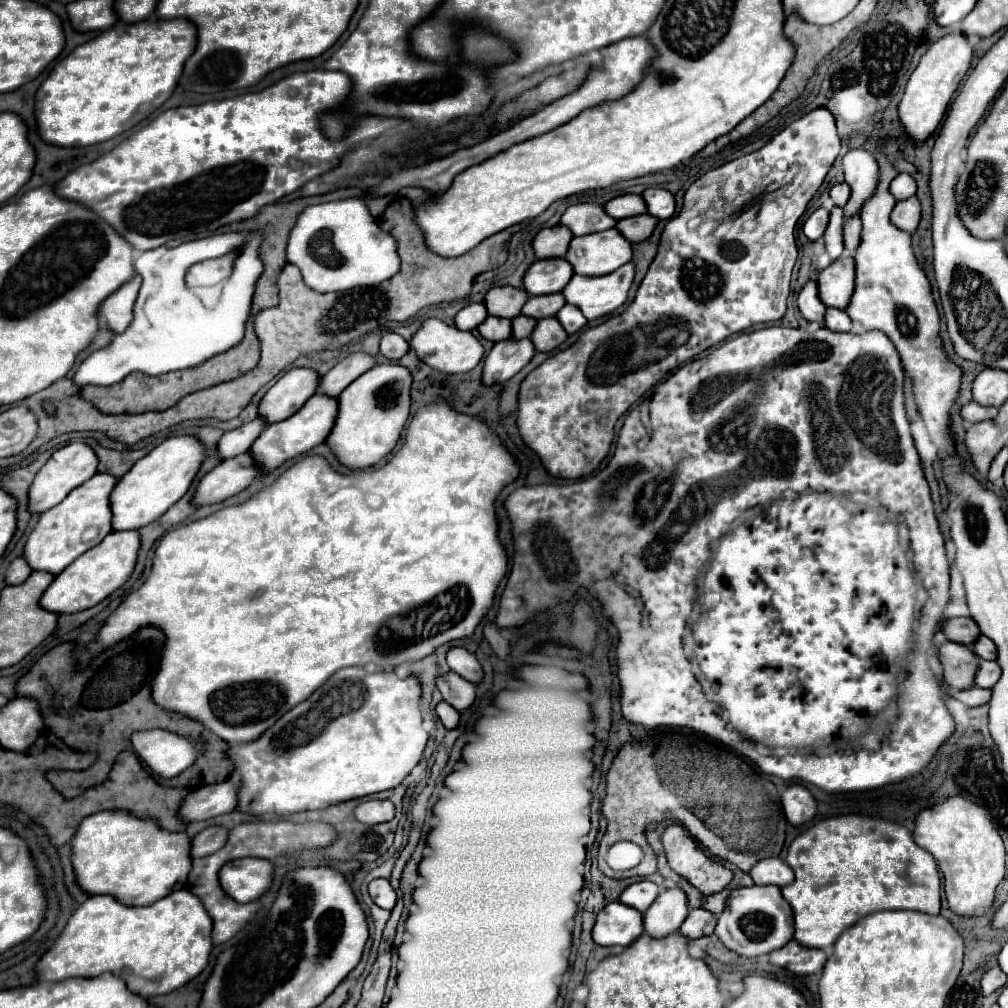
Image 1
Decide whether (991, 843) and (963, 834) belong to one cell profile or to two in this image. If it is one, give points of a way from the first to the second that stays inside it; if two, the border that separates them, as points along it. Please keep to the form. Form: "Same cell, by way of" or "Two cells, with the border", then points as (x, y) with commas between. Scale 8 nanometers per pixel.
Same cell, by way of (976, 843)

